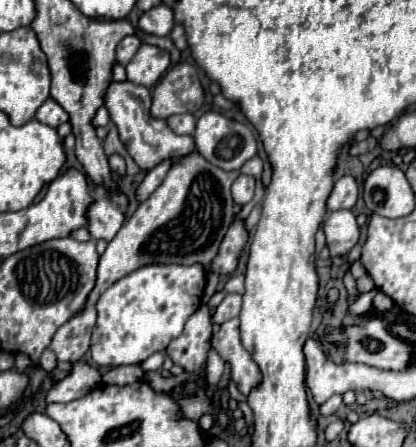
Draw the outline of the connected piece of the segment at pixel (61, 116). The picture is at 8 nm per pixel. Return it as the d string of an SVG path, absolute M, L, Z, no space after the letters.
M47 99L35 113L35 119L49 125L49 127L59 127L61 123L69 121L67 111L55 101L55 99Z

